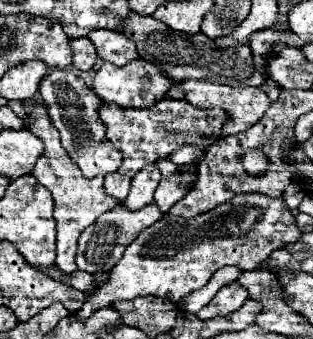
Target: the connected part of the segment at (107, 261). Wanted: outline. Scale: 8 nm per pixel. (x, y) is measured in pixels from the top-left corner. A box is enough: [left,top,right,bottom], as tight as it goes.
[76,202,162,274]

